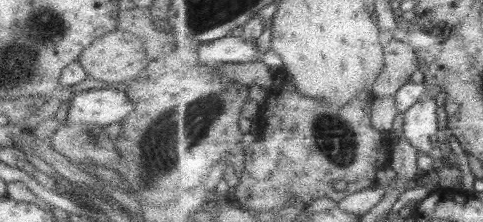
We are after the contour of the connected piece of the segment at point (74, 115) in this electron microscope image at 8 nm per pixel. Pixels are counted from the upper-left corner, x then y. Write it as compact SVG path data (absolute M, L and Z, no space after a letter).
M121 87L89 89L77 92L68 101L67 123L71 125L87 124L107 127L119 123L133 112L131 99Z

